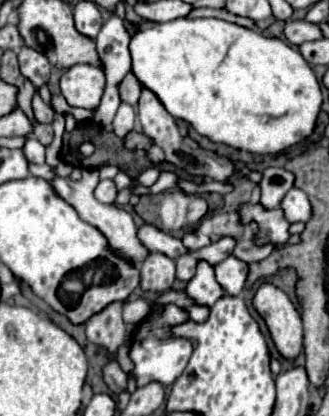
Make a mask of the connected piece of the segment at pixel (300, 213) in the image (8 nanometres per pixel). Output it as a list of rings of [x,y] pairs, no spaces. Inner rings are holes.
[[[292,187],[292,189],[286,193],[286,197],[284,197],[282,203],[280,203],[280,209],[284,209],[286,219],[288,219],[290,223],[296,223],[296,221],[304,221],[304,223],[306,223],[306,221],[312,217],[310,199],[308,199],[308,195],[306,195],[302,189],[298,189],[298,187]]]

